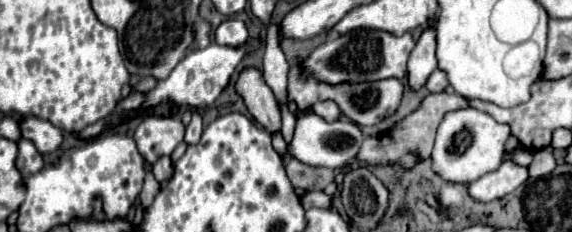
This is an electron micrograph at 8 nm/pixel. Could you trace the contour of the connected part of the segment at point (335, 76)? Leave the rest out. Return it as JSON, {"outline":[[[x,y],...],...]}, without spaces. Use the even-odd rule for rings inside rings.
{"outline":[[[375,29],[351,31],[347,35],[339,35],[319,45],[303,61],[303,67],[309,69],[317,79],[323,79],[333,85],[341,81],[355,83],[355,81],[377,81],[377,79],[389,79],[389,77],[405,79],[405,67],[413,47],[415,47],[415,41],[411,33],[403,33],[401,37],[395,37],[393,33],[375,31]]]}

